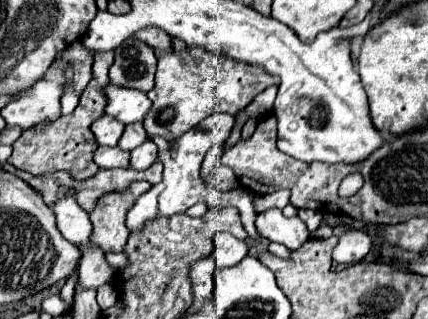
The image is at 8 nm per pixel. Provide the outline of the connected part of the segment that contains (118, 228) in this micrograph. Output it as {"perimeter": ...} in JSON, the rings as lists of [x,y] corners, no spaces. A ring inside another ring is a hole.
{"perimeter":[[[115,191],[103,195],[93,211],[89,213],[91,223],[93,223],[93,241],[105,251],[121,253],[127,245],[129,229],[125,225],[127,211],[133,207],[133,197],[129,191]]]}

